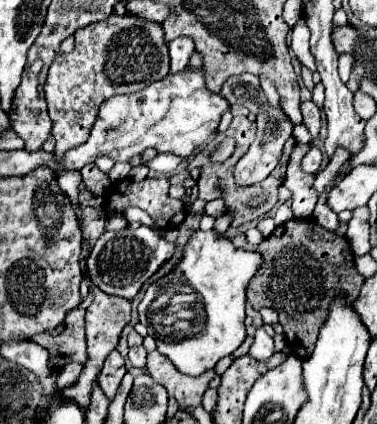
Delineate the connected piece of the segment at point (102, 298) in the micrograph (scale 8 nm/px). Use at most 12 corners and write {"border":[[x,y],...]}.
{"border":[[93,286],[85,312],[89,362],[63,390],[81,408],[107,354],[131,320],[131,302]]}

